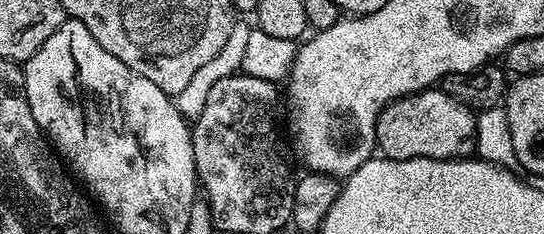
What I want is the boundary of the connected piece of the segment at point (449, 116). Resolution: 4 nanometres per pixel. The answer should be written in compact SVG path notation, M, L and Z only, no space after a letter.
M425 90L391 101L375 126L377 151L388 160L456 160L475 151L475 113L443 90Z

